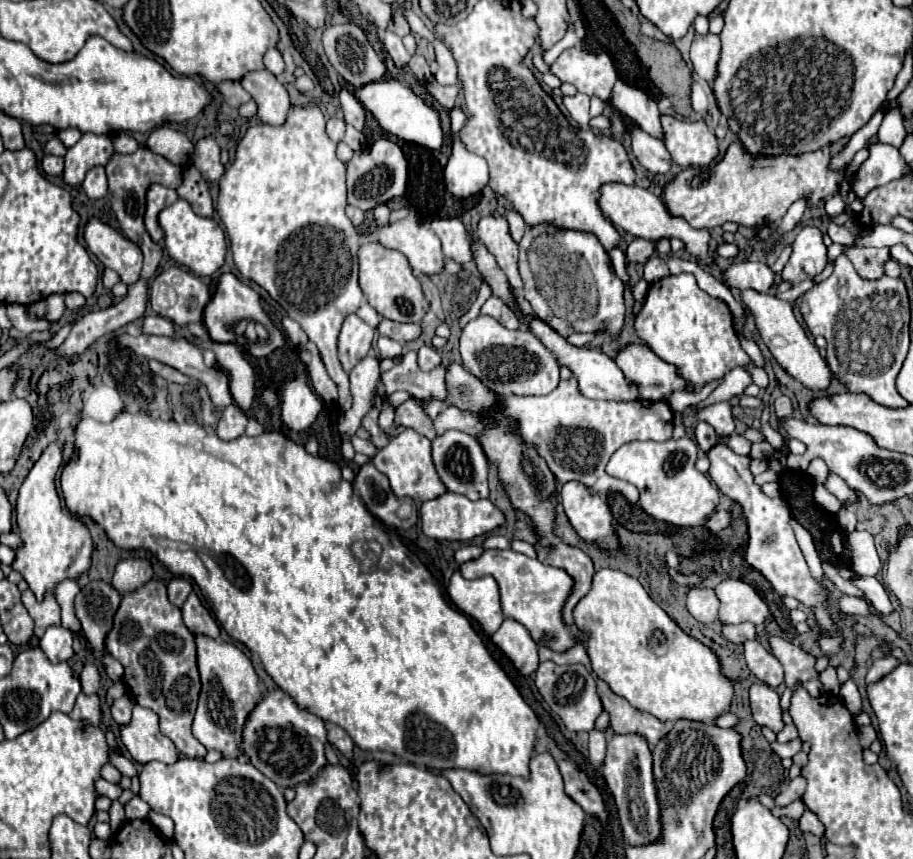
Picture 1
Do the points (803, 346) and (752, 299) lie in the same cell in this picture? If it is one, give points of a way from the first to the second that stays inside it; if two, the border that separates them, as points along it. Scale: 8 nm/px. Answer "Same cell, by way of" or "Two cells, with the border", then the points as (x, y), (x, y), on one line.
Same cell, by way of (803, 344)

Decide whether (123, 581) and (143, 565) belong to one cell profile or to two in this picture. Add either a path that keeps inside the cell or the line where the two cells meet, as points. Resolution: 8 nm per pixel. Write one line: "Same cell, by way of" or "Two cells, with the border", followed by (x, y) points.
Same cell, by way of (134, 572)

